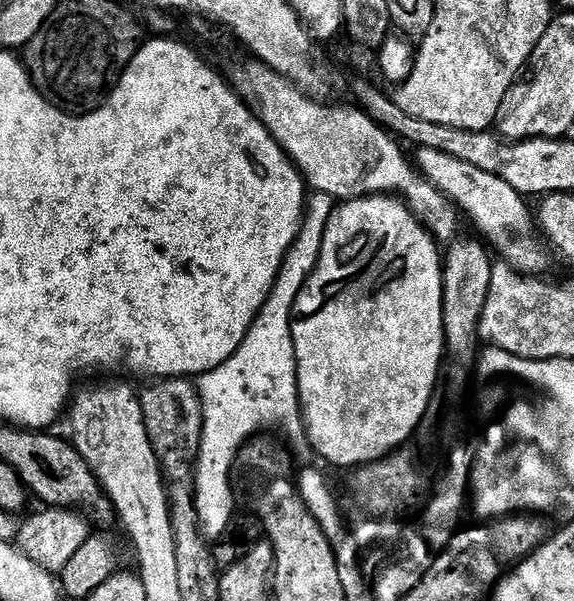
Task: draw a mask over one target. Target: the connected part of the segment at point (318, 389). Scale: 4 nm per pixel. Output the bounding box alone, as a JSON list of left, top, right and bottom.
[291,195,445,470]

